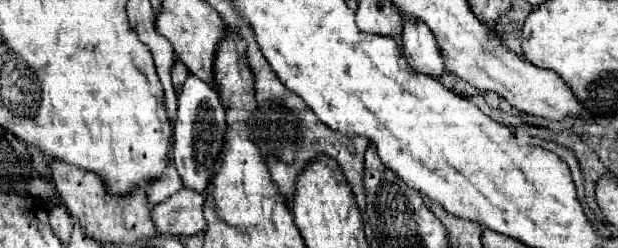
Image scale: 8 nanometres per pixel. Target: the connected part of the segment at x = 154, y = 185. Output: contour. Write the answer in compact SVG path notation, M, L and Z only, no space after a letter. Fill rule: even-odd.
M169 161L167 167L165 167L165 171L163 171L159 177L155 177L155 179L149 181L147 199L149 199L151 205L157 205L157 203L165 201L167 197L171 197L173 193L177 193L181 187L183 187L183 185L181 185L181 179L179 179L179 175L177 175L177 169L175 169L175 165Z

